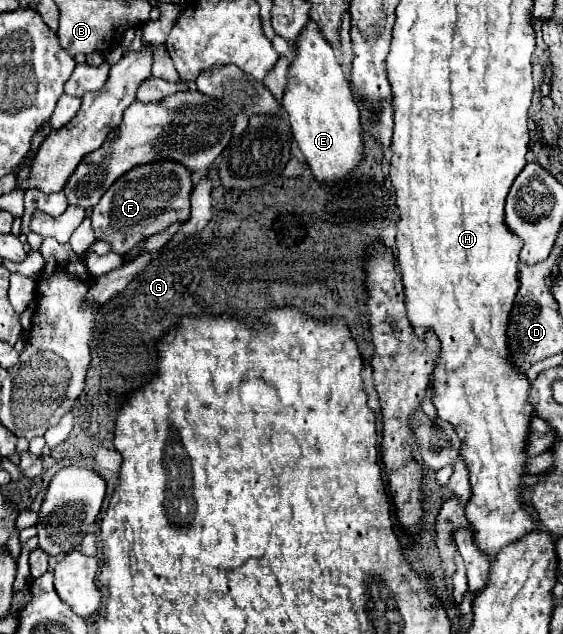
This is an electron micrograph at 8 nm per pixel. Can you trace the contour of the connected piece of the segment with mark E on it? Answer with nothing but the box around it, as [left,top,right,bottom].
[282,22,362,182]

